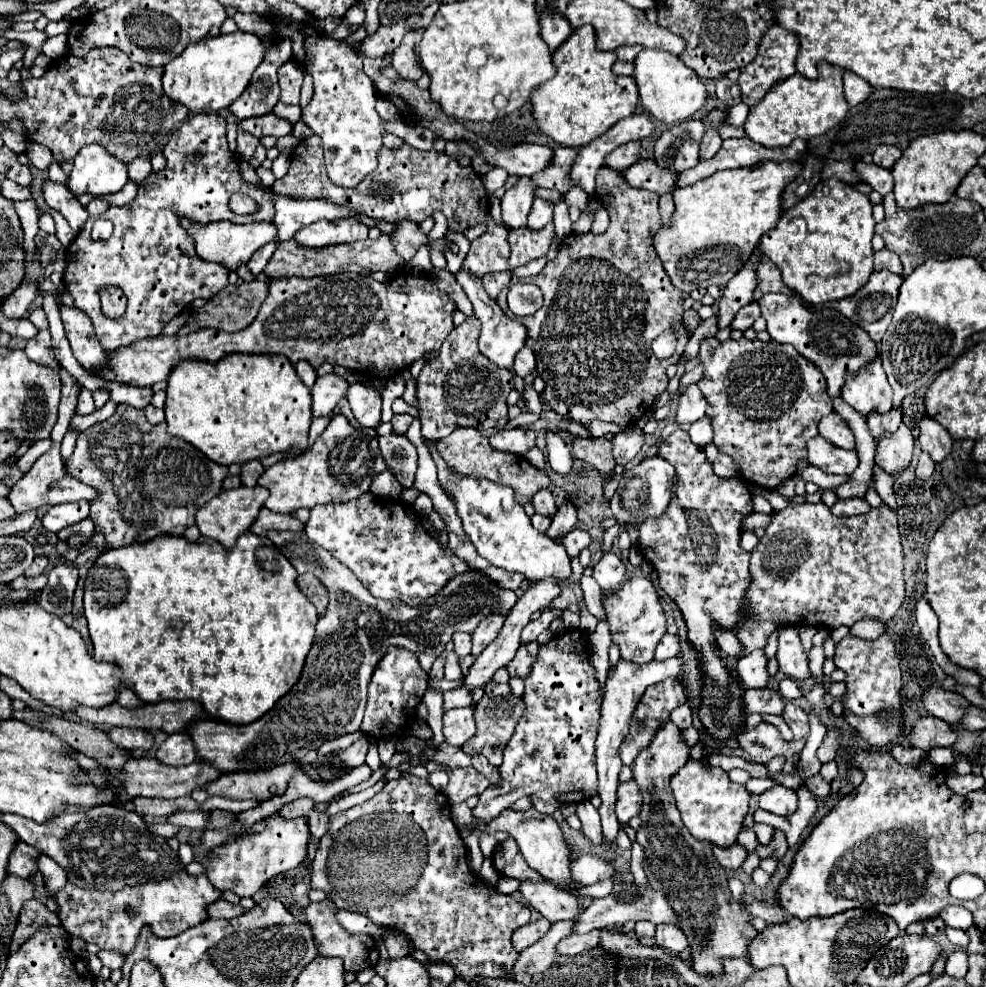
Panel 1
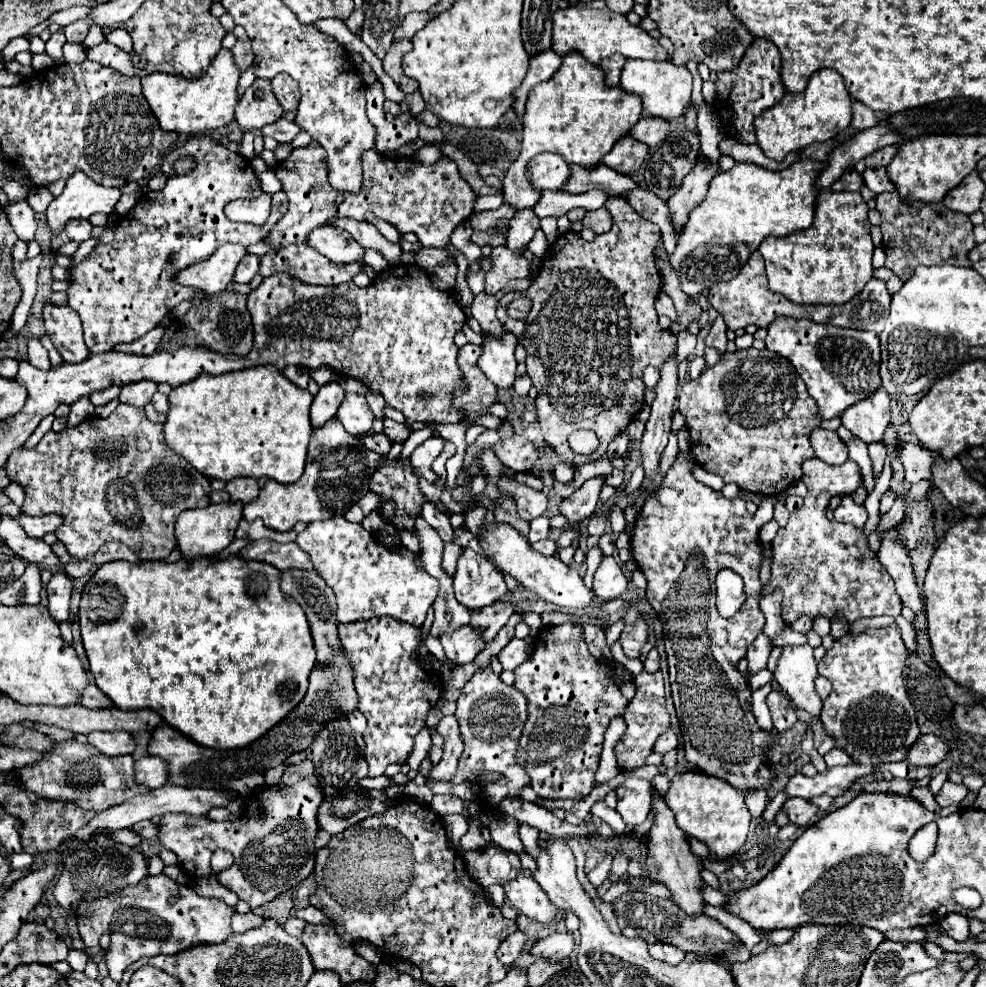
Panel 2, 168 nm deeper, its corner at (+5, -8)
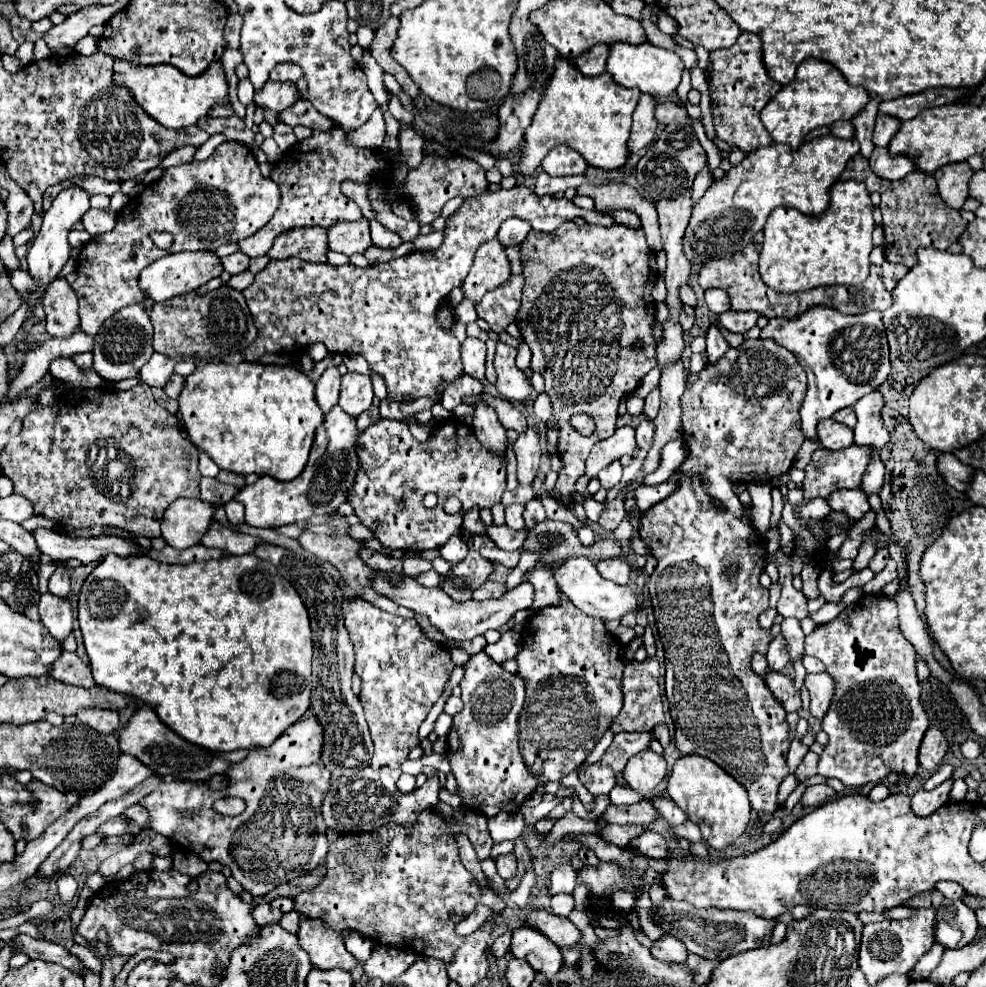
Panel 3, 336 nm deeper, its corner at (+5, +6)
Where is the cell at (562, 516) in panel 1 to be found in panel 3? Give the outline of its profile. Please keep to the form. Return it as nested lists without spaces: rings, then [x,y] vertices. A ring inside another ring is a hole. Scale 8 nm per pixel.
[[[620,427],[616,433],[604,441],[598,441],[588,457],[586,465],[586,475],[596,477],[600,469],[608,467],[612,461],[618,461],[622,455],[632,455],[636,449],[636,439],[634,439],[636,429],[634,427]]]

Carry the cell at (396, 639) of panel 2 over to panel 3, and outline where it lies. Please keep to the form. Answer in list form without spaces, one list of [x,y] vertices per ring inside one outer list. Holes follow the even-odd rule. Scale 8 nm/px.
[[[346,599],[342,603],[342,615],[356,649],[354,671],[362,677],[360,701],[374,741],[370,767],[400,769],[408,753],[420,743],[418,727],[440,699],[454,661],[444,645],[424,635],[416,619],[390,615],[362,599]]]

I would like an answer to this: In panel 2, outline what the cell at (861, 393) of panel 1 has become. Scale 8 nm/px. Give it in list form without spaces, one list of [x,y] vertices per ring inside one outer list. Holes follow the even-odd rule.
[[[876,389],[860,403],[848,407],[840,419],[842,425],[864,443],[880,441],[890,423],[890,397],[886,391]]]

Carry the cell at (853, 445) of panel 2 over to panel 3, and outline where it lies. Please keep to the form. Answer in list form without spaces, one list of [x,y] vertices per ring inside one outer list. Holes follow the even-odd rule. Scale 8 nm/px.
[[[852,407],[836,411],[836,413],[832,415],[832,419],[840,421],[840,423],[844,423],[844,425],[848,425],[848,427],[854,427],[854,423],[856,423],[856,415],[854,415],[854,409],[852,409]]]

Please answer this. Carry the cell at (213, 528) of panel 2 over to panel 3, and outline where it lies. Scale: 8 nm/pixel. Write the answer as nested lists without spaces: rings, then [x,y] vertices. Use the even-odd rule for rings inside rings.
[[[176,499],[162,517],[162,539],[174,549],[200,543],[214,517],[214,505],[200,499]]]

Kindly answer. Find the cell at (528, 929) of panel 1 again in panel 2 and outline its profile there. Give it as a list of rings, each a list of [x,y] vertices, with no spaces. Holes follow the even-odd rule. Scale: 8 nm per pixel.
[[[516,931],[516,933],[512,933],[512,935],[508,935],[504,941],[502,941],[502,945],[500,945],[500,949],[498,949],[498,959],[504,963],[504,965],[514,965],[516,963],[516,957],[526,949],[526,941],[528,941],[528,937],[526,937],[526,933],[522,933],[522,931]]]

